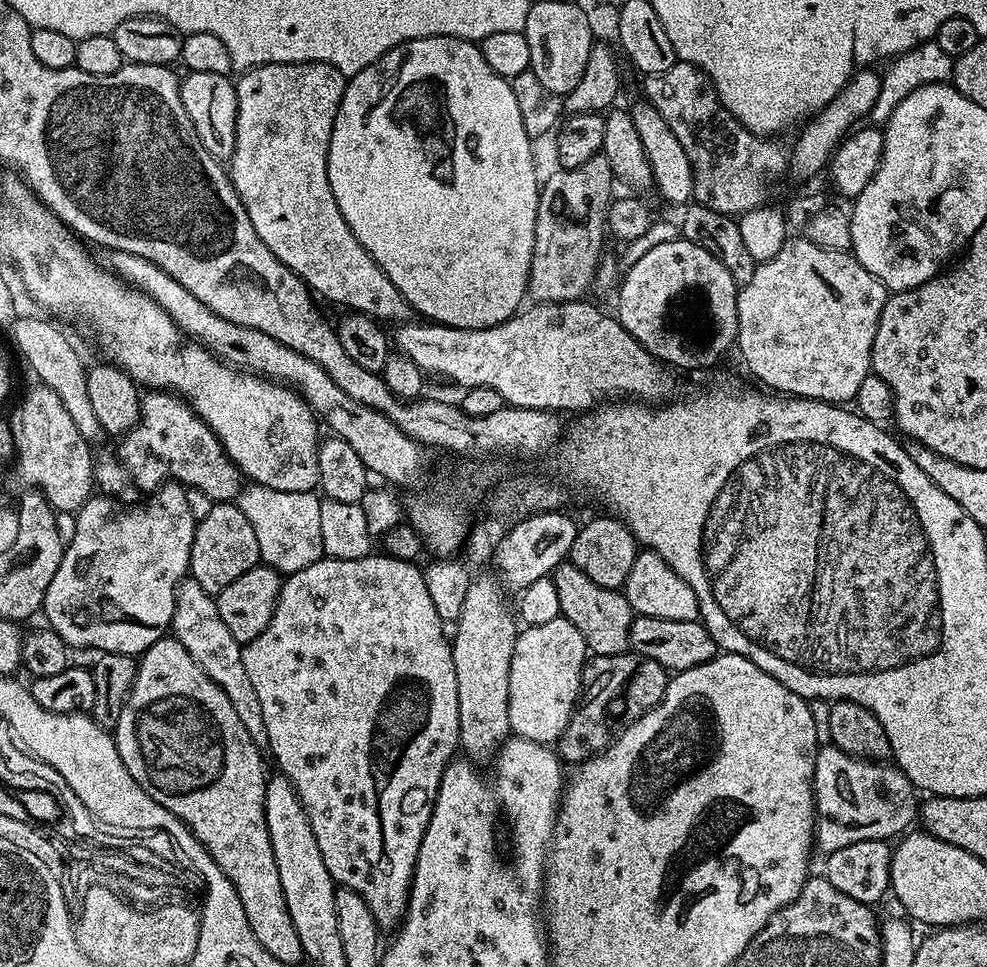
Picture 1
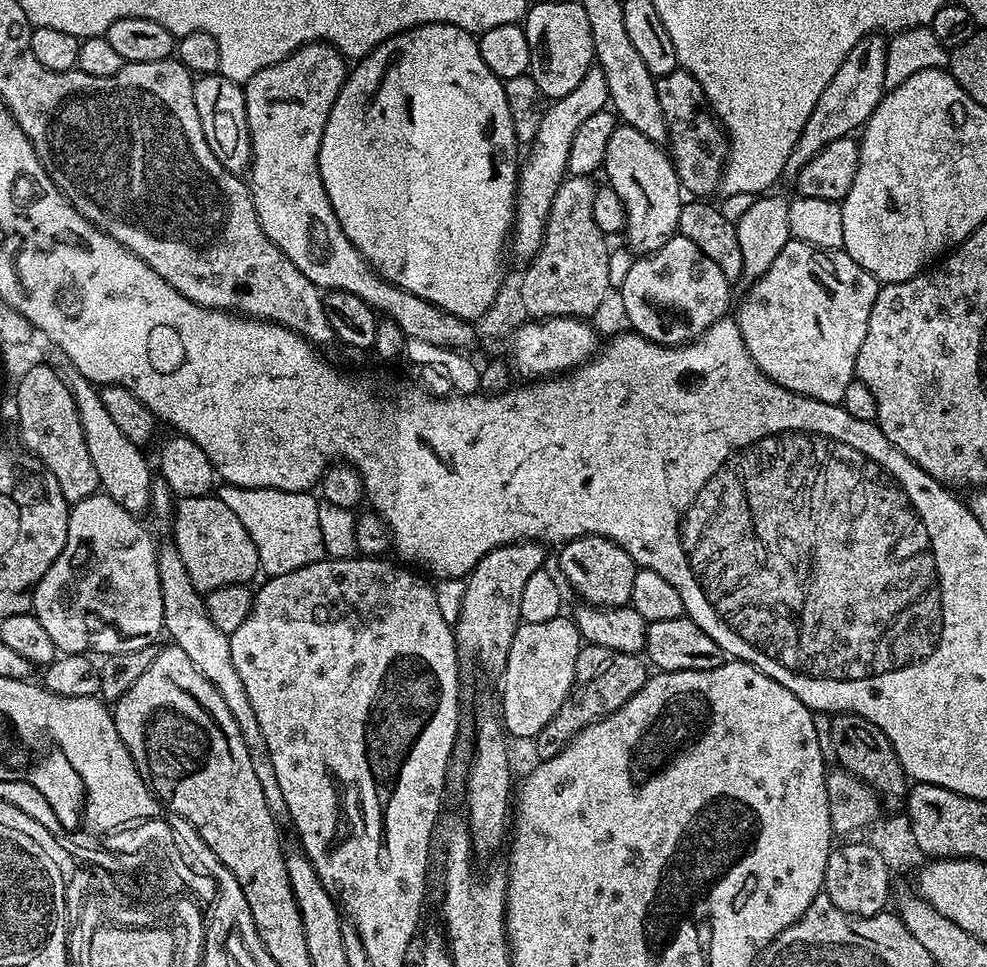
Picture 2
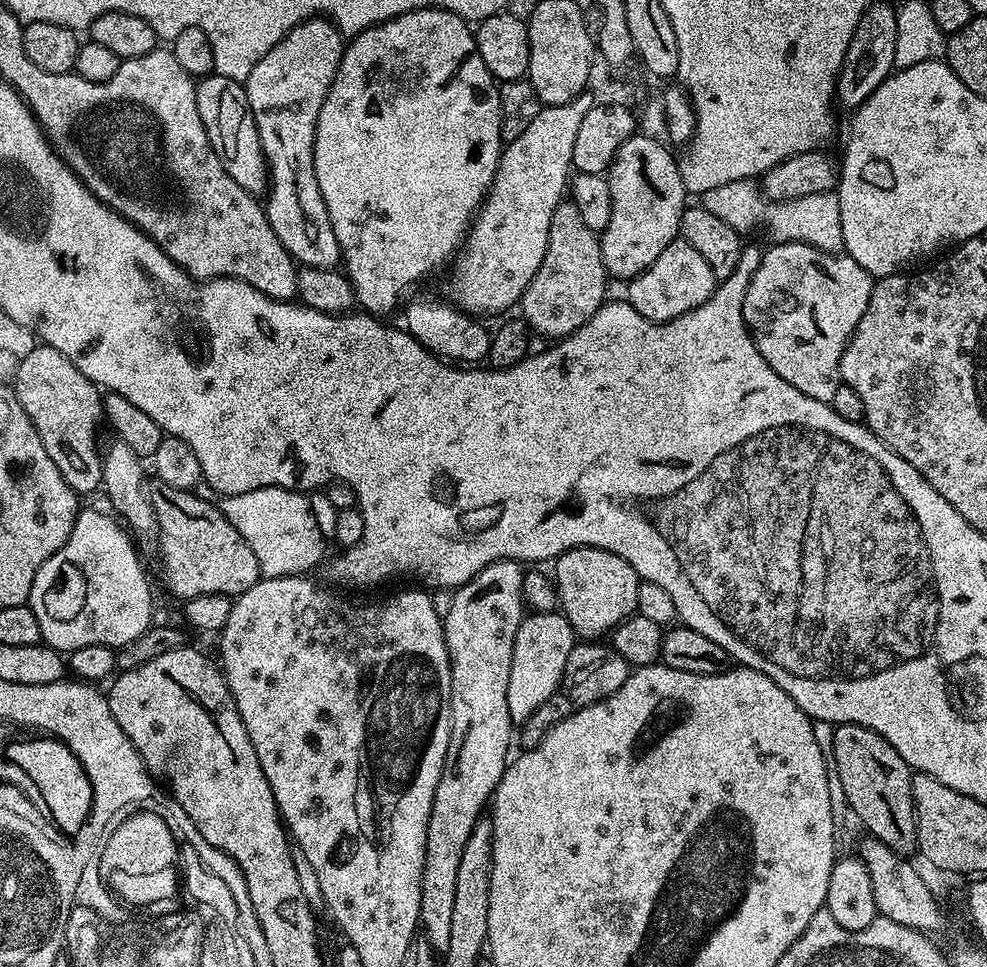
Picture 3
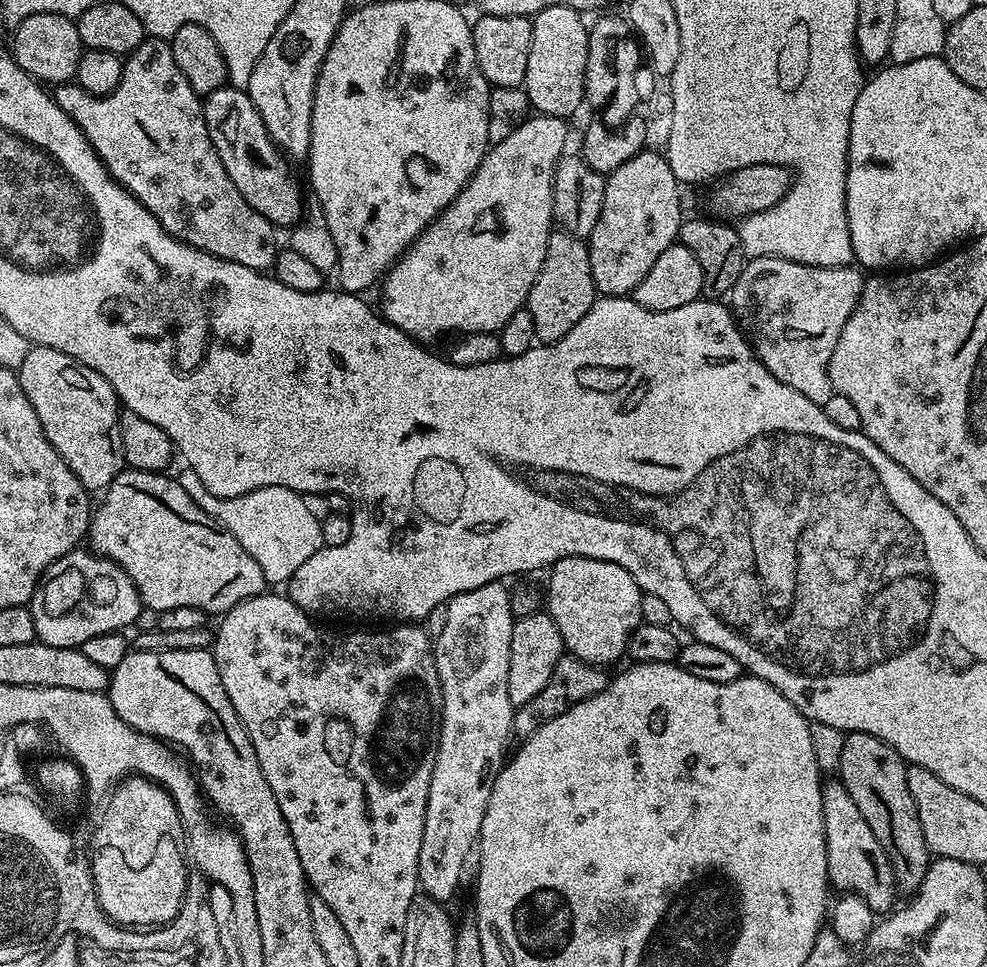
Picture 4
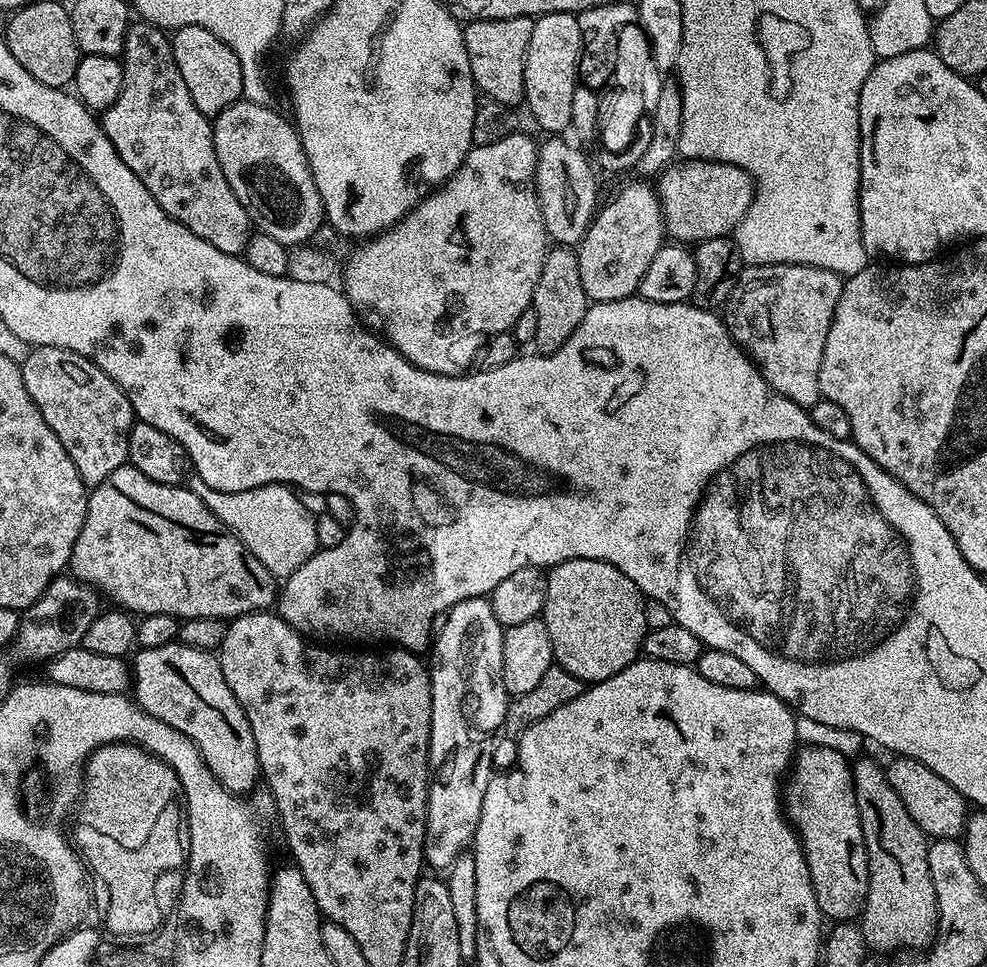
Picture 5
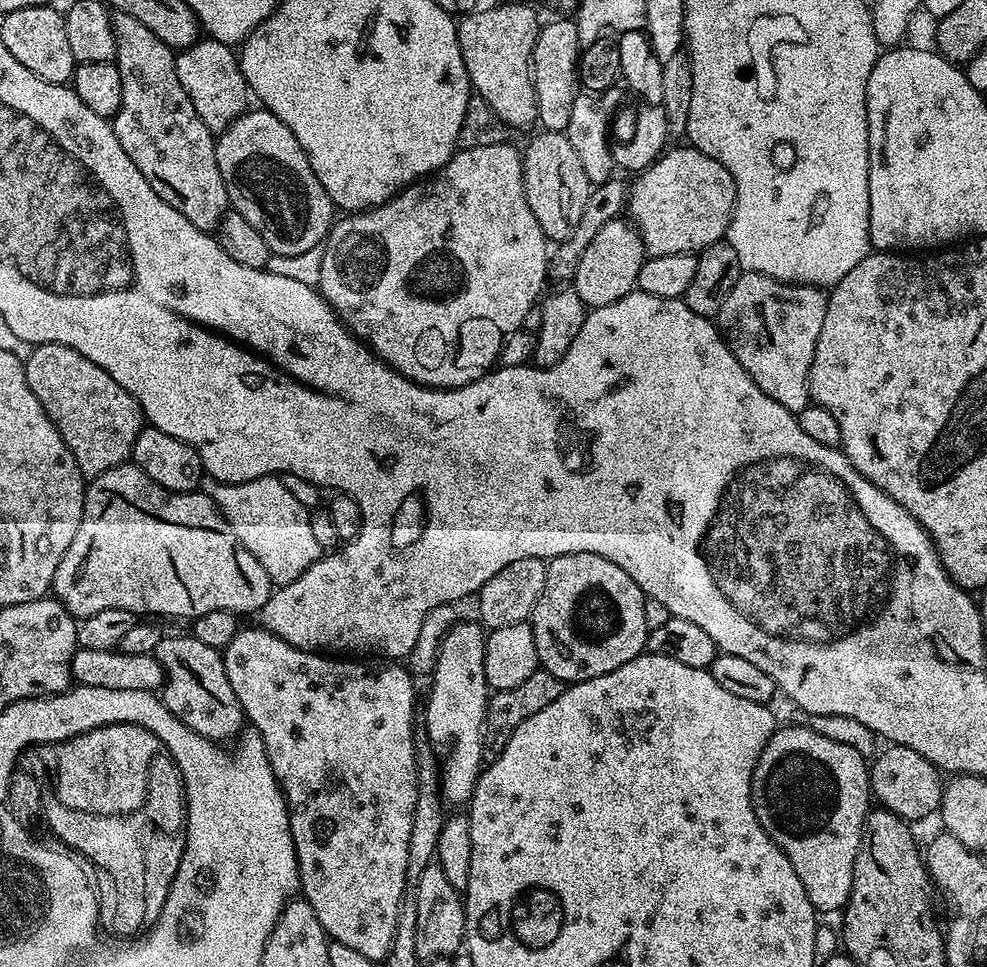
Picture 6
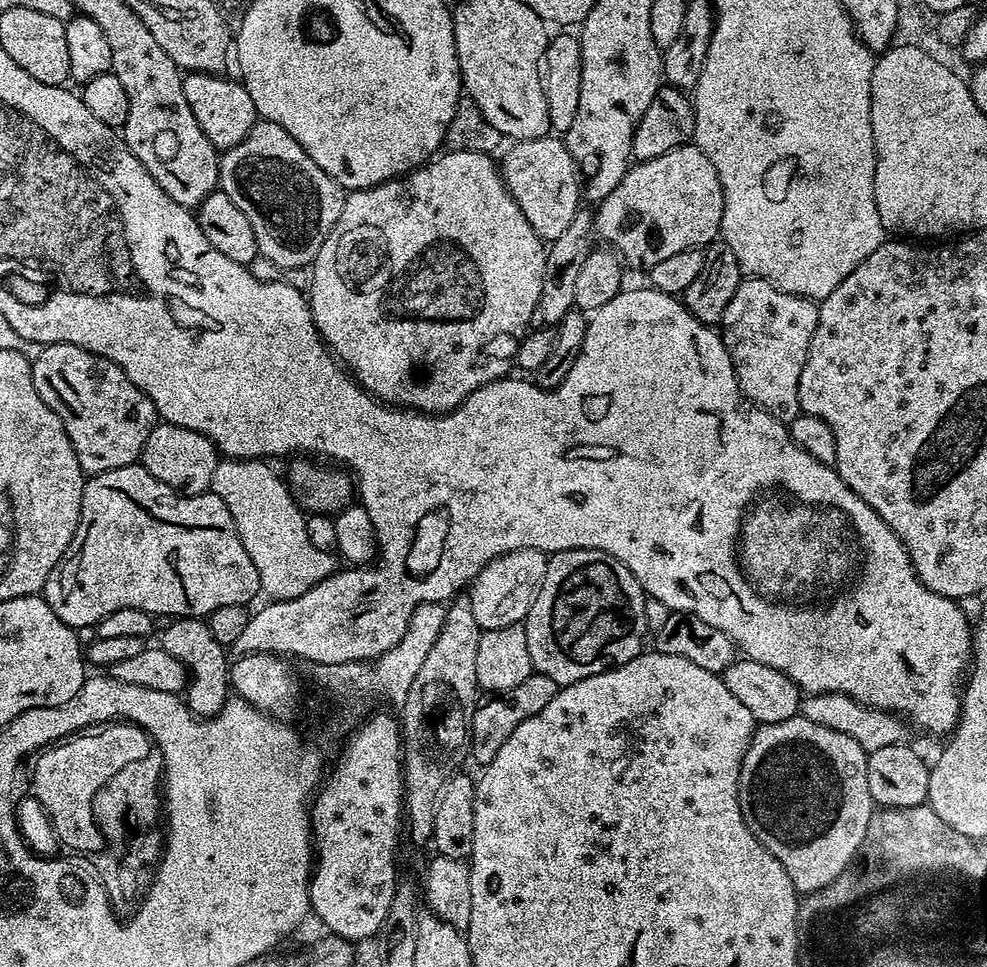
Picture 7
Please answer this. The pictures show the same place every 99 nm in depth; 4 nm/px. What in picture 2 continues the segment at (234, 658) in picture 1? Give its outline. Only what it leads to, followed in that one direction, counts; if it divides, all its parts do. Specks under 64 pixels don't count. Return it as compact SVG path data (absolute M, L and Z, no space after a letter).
M161 543L156 550L158 560L158 582L162 586L162 618L164 632L175 647L186 653L186 658L194 662L198 674L205 676L222 694L222 702L230 714L234 714L234 722L238 722L238 730L242 730L242 742L246 742L246 750L250 754L250 763L254 774L258 774L258 783L262 786L262 795L266 797L266 806L270 806L270 814L278 826L289 823L286 810L286 798L282 798L282 790L278 786L278 778L274 774L274 761L270 758L270 749L266 746L266 737L262 735L262 726L258 726L258 714L254 714L254 706L246 694L246 685L234 666L234 658L230 658L229 633L218 630L214 622L210 622L210 614L204 605L204 596L190 582L190 574L186 574L186 562L182 562L182 554L175 543Z

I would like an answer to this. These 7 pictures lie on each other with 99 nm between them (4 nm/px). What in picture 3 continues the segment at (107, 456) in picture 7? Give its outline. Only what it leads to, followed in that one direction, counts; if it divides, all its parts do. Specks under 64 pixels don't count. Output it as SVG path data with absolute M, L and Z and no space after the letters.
M38 346L30 354L19 357L14 387L18 402L26 410L30 422L46 446L46 454L54 458L54 466L62 470L66 482L78 494L92 492L103 485L102 448L96 445L96 431L102 428L104 401L101 389L78 366L70 362L58 350L47 346Z

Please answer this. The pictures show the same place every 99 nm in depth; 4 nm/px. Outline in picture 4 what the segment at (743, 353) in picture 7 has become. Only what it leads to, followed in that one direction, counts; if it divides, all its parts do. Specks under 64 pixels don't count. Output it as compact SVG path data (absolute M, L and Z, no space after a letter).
M757 256L745 263L738 282L732 287L730 307L740 331L744 333L744 337L752 345L756 357L764 363L766 370L770 370L770 374L774 374L778 382L786 382L786 386L794 386L798 394L806 394L810 402L822 406L833 394L828 373L830 354L834 354L838 334L842 334L842 326L846 326L846 318L850 318L854 310L864 289L864 282L865 277L861 269L856 266L819 268L786 258Z

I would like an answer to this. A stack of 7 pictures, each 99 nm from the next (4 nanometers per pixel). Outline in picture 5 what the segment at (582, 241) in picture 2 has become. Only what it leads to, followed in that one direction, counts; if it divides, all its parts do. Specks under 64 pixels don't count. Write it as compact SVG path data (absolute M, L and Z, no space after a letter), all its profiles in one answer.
M552 246L538 277L538 286L534 286L534 298L531 308L538 314L538 332L534 341L537 353L547 354L558 350L578 330L578 322L587 314L590 301L586 290L582 288L582 274L578 274L578 258L568 246Z

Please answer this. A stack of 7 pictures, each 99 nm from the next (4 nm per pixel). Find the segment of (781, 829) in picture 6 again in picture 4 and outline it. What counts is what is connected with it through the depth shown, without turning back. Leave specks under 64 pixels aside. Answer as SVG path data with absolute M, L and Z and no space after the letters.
M832 778L832 781L829 783L827 781L823 787L822 810L826 830L829 885L833 889L841 888L839 890L841 893L862 898L877 914L891 913L897 903L895 902L898 895L896 879L878 838L874 838L874 830L866 826L866 818L858 814L858 806L854 806L854 798L850 798L850 794L839 779Z

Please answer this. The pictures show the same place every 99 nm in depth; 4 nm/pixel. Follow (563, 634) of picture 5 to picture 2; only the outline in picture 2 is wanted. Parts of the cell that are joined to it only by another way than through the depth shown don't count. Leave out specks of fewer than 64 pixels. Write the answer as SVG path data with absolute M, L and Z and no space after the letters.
M579 536L576 540L567 541L559 552L560 568L564 571L565 576L563 579L566 584L566 579L568 579L569 586L580 595L579 599L583 603L594 604L597 608L623 608L629 603L630 590L634 590L634 578L638 569L630 558L630 554L626 554L626 550L622 550L622 546L618 546L610 538L602 536Z

